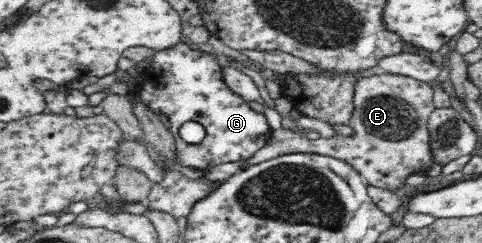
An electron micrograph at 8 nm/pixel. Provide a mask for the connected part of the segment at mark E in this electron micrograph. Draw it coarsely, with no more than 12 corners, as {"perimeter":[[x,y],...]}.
{"perimeter":[[355,78],[352,135],[274,130],[247,164],[286,153],[340,158],[369,188],[406,187],[437,163],[433,87]]}

